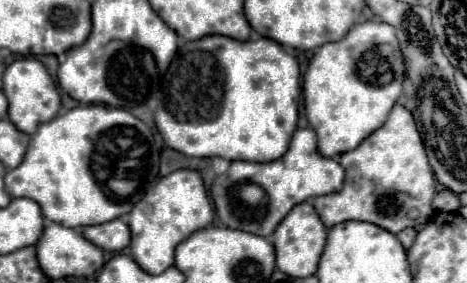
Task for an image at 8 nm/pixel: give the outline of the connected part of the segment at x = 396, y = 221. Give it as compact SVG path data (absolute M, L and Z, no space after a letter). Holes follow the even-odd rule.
M395 104L387 122L381 128L377 128L373 134L369 134L355 150L341 154L339 164L343 164L343 168L345 168L345 186L335 194L327 194L327 196L311 200L321 222L325 224L325 228L333 228L335 224L341 224L347 220L365 220L365 222L377 224L393 234L399 234L401 230L405 230L409 226L417 228L417 226L425 224L433 216L435 210L433 210L431 202L435 196L435 174L427 162L427 154L425 154L425 148L421 142L421 134L415 126L415 120L405 106ZM411 210L417 210L419 216L411 218L409 216Z

